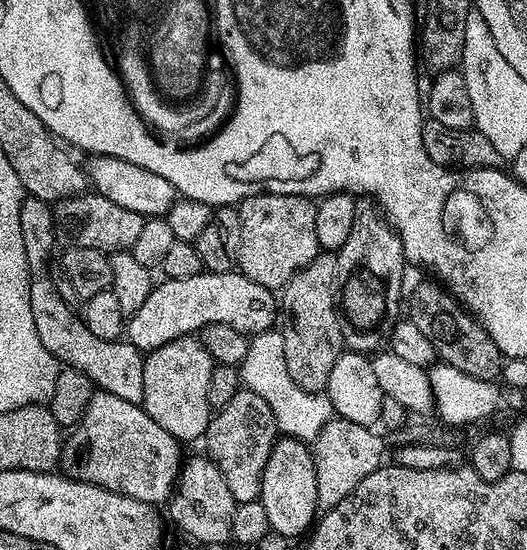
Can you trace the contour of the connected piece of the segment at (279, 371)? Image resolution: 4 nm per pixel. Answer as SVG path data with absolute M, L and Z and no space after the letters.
M273 329L251 336L246 357L238 365L240 382L250 393L258 393L274 413L274 421L281 436L312 441L334 412L324 393L307 391L294 385L294 377L286 369L283 330Z

